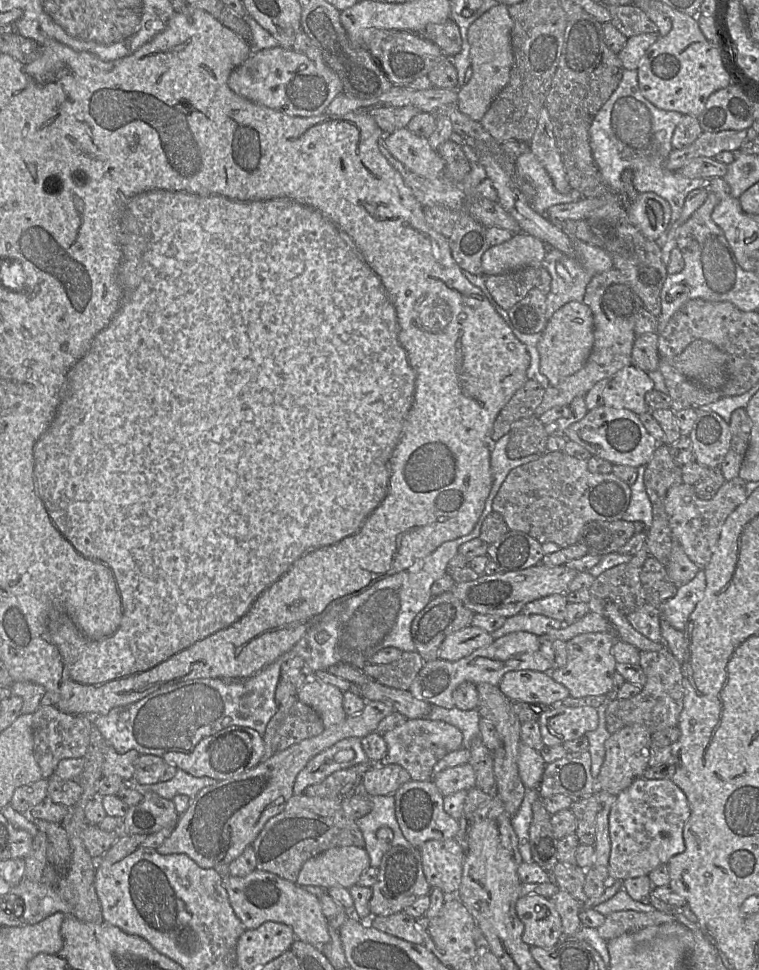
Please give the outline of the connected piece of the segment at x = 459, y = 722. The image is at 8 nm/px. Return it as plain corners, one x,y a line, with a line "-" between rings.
432,706
426,718
444,721
457,727
463,735
463,748
470,749
473,741
480,737
479,721
481,717
477,709
460,710
456,706
452,709

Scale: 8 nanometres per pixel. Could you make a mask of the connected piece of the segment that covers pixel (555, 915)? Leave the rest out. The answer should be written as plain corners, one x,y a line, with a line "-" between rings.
538,894
520,897
516,912
524,925
522,939
530,947
549,949
564,936
560,915
551,899

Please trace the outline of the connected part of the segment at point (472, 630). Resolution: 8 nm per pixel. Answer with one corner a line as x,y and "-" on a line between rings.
467,626
447,636
438,651
438,658
458,661
471,655
475,650
493,643
491,633
475,626

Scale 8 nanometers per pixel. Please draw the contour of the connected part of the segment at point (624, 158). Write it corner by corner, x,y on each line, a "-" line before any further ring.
624,69
618,87
597,112
589,128
592,155
603,181
612,191
619,193
622,172
632,170
632,184
638,193
653,192
668,202
670,223
675,223
680,217
687,195
705,187
708,181
690,179
665,168
665,161
673,149
674,130
682,118
683,114
659,109
644,98
639,89
637,70

